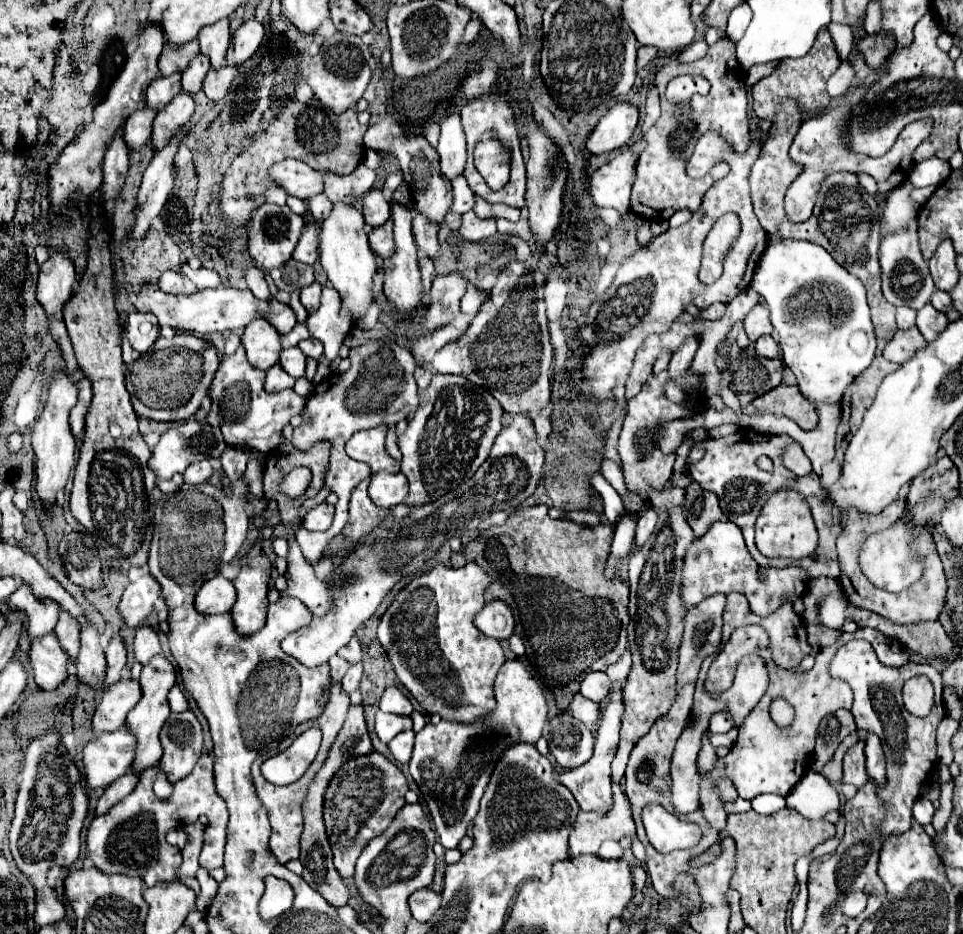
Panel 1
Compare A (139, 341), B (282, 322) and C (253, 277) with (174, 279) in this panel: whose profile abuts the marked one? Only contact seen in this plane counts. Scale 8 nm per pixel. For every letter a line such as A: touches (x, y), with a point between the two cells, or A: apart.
A: apart
B: touches (175, 294)
C: apart

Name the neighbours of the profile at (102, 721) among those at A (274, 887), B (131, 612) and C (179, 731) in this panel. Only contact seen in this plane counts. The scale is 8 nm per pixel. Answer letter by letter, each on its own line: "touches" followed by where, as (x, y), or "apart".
A: apart
B: apart
C: apart

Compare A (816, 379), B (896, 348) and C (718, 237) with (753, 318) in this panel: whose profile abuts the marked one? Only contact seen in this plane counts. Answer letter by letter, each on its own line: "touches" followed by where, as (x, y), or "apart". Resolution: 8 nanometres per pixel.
A: touches (769, 315)
B: apart
C: apart

